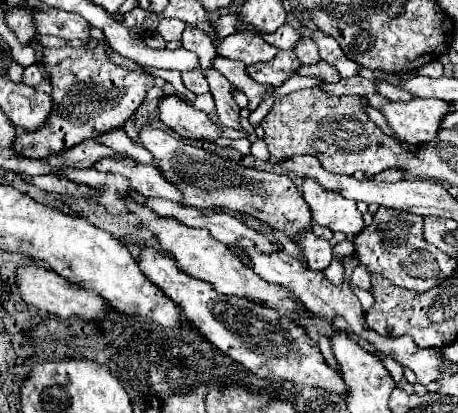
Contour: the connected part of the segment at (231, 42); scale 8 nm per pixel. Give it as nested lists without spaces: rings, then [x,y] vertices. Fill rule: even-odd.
[[[235,33],[215,43],[217,55],[227,59],[239,59],[243,63],[259,63],[271,61],[271,57],[279,51],[277,47],[263,41],[259,35],[253,33]]]

